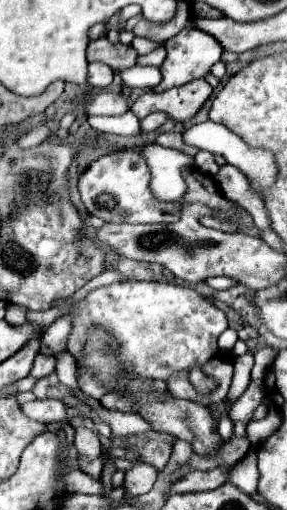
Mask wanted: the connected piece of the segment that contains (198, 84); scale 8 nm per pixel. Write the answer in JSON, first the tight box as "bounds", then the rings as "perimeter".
{"bounds":[130,79,212,121],"perimeter":[[[196,79],[190,81],[188,85],[182,85],[178,89],[168,89],[164,93],[146,91],[132,103],[130,111],[138,119],[144,119],[152,111],[164,111],[170,113],[174,121],[188,121],[200,111],[200,107],[208,101],[210,95],[212,87],[204,79]]]}

